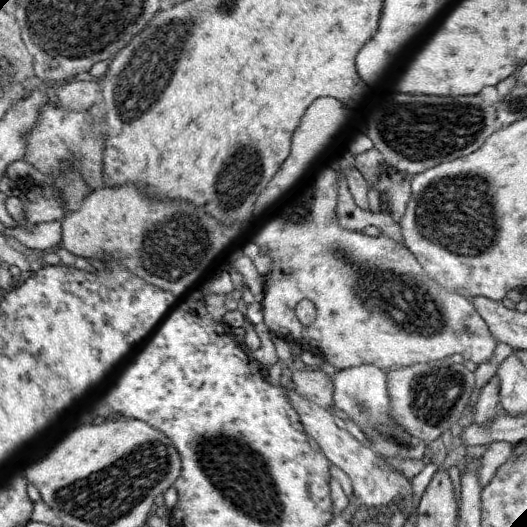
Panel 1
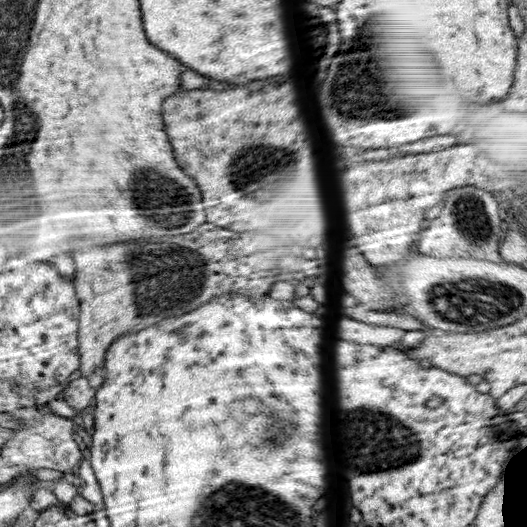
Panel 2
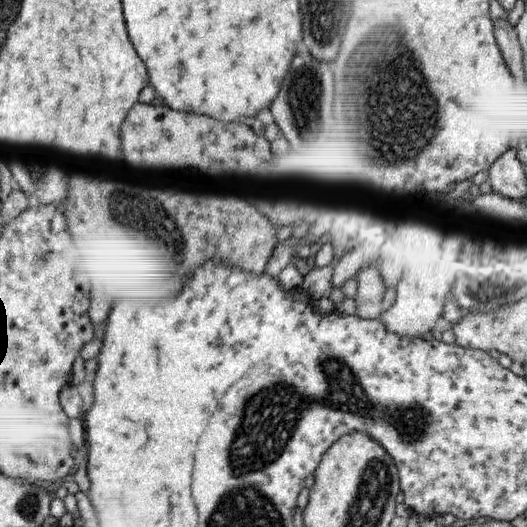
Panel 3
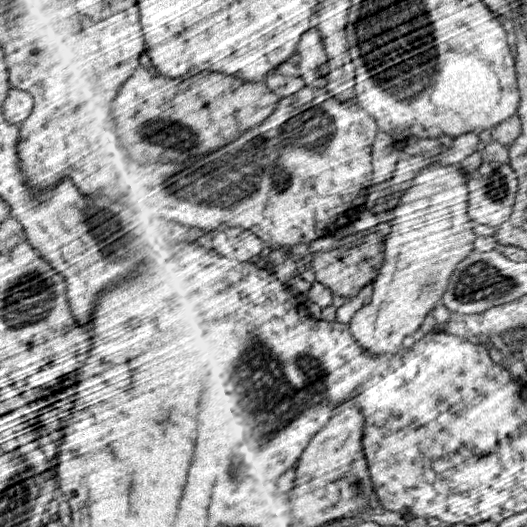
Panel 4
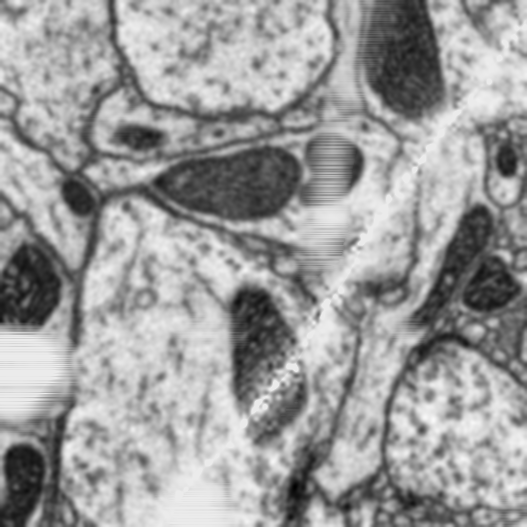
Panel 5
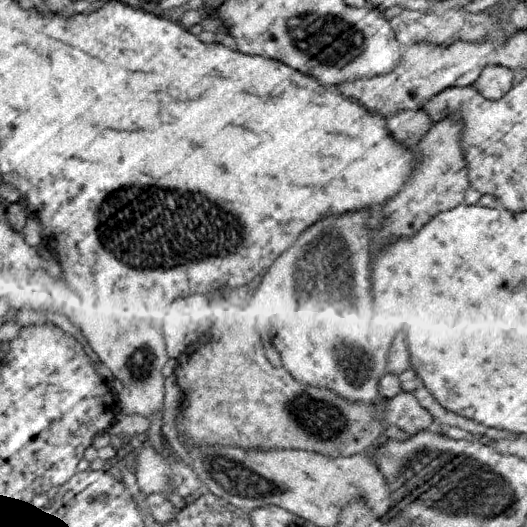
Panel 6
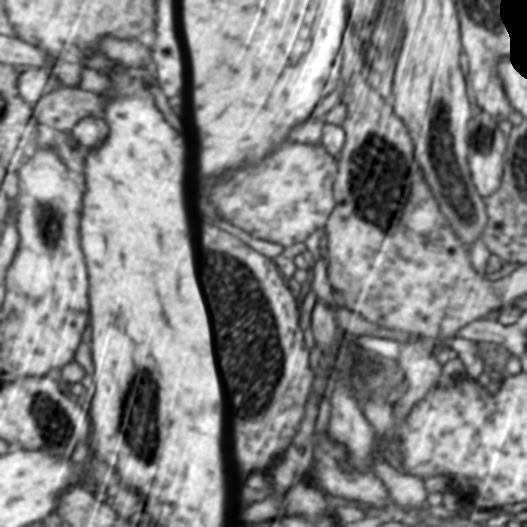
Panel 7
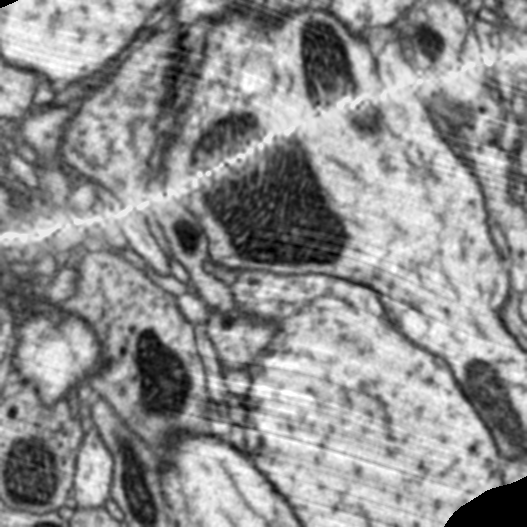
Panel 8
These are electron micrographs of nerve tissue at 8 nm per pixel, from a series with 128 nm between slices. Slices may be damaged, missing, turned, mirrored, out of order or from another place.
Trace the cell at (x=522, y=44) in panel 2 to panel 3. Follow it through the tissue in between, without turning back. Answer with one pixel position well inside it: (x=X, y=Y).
(x=508, y=43)

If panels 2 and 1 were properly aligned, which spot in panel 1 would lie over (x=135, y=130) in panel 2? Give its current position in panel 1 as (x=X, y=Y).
(x=285, y=91)

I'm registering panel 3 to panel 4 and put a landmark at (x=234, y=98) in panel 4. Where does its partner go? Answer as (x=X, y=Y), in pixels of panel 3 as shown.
(x=231, y=149)

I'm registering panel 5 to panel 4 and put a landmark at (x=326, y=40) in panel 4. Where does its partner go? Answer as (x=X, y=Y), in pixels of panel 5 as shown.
(x=331, y=78)

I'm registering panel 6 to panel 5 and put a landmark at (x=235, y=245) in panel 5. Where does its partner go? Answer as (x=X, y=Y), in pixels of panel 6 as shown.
(x=265, y=241)

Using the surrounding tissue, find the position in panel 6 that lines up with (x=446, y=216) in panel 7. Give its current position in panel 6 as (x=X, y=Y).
(x=256, y=470)

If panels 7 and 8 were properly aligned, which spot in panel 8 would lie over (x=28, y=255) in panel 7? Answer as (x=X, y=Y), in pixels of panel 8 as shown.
(x=499, y=138)

